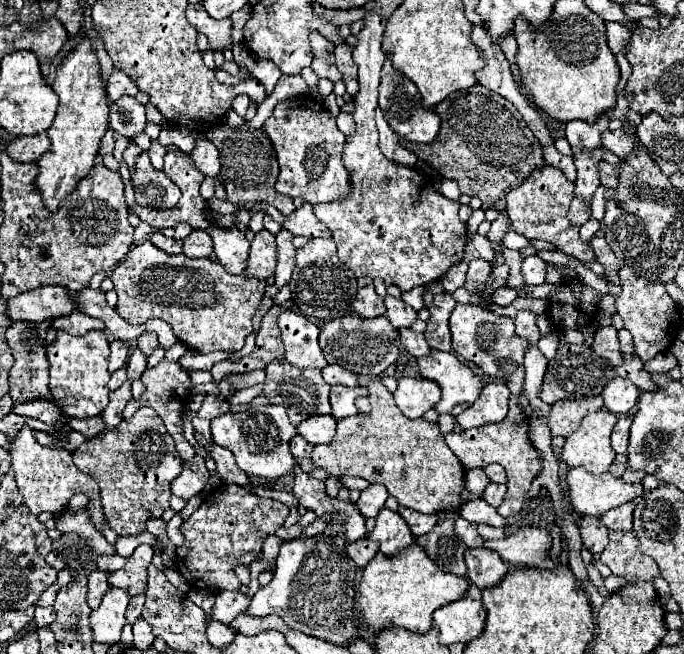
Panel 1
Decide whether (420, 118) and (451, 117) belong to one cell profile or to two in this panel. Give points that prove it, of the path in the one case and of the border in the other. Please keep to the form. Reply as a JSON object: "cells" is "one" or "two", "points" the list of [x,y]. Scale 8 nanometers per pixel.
{"cells":"two","points":[[399,138],[407,139],[412,143],[432,143],[432,141],[438,136],[441,127],[440,116],[433,110]]}

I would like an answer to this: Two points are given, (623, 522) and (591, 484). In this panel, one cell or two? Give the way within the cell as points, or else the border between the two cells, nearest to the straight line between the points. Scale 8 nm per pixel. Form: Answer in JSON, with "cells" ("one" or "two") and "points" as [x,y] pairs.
{"cells":"two","points":[[600,518],[606,511],[610,511],[614,507],[619,507],[628,501],[636,501]]}

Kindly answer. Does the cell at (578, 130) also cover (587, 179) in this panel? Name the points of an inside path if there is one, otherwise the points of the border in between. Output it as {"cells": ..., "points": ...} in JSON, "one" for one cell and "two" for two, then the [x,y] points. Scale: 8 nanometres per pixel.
{"cells":"two","points":[[573,156],[577,155],[578,153],[581,153],[582,151],[591,151],[594,149],[599,149],[601,147]]}

